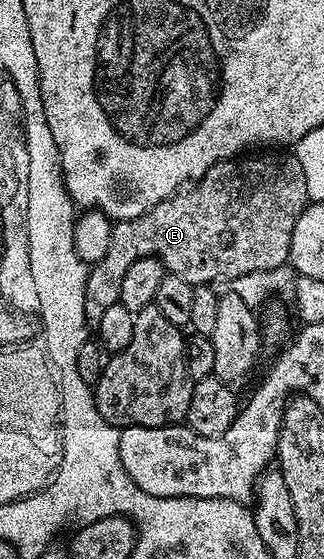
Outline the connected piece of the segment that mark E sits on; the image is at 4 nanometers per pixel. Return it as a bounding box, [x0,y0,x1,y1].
[84,151,308,322]

